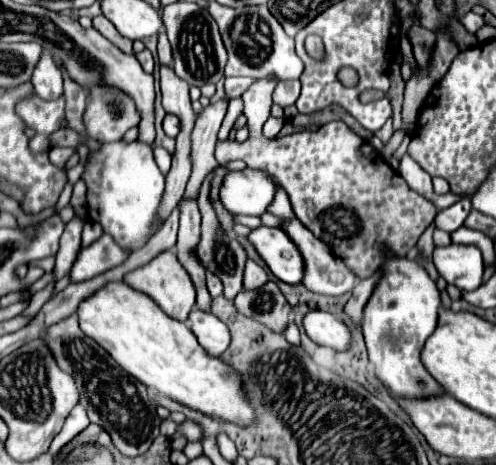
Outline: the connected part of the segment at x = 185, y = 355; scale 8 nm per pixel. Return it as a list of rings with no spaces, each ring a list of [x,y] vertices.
[[[112,281],[86,297],[76,313],[80,329],[146,387],[216,419],[236,425],[252,423],[254,413],[242,391],[240,375],[228,365],[222,365],[220,359],[208,357],[186,323],[168,317],[154,299],[142,291],[132,289],[124,281]]]

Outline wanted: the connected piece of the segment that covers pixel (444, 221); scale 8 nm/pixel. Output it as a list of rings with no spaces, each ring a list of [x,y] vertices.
[[[460,199],[460,201],[454,203],[452,207],[440,211],[440,213],[436,215],[436,227],[444,229],[444,231],[448,231],[448,233],[454,233],[458,227],[462,227],[462,223],[464,223],[464,219],[468,217],[470,209],[472,209],[470,201],[468,201],[468,199]]]

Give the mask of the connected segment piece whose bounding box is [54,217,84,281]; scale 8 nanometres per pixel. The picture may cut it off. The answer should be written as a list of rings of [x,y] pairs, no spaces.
[[[74,217],[74,219],[66,225],[66,229],[64,229],[62,237],[60,237],[60,249],[58,249],[56,267],[54,267],[54,271],[56,271],[56,281],[58,281],[64,273],[68,273],[68,269],[70,269],[72,263],[76,261],[76,255],[78,255],[78,249],[80,249],[82,225],[84,225],[84,221],[78,219],[78,217]]]

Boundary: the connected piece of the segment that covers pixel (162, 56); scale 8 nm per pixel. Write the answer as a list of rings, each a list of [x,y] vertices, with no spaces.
[[[160,31],[158,35],[158,59],[162,65],[170,65],[172,63],[172,51],[168,45],[168,37],[164,31]]]

